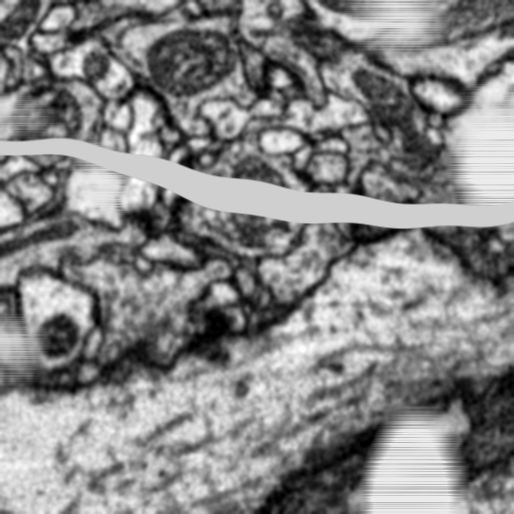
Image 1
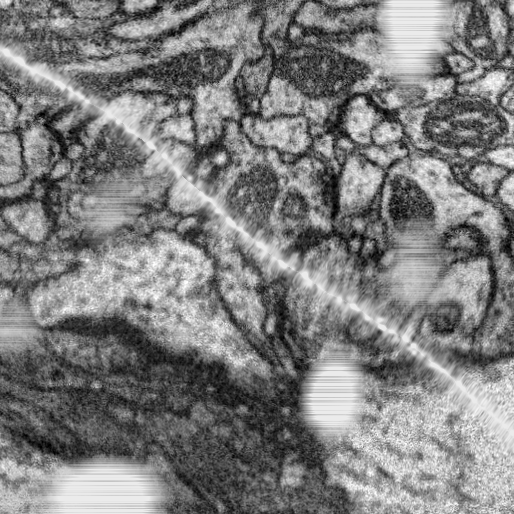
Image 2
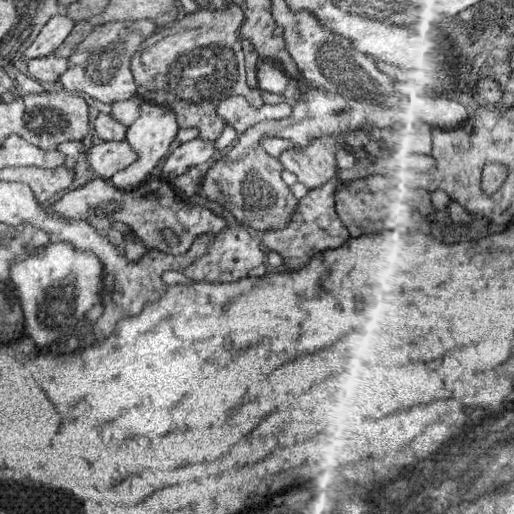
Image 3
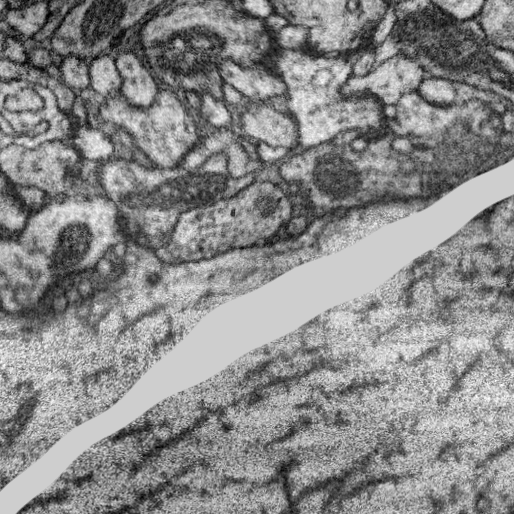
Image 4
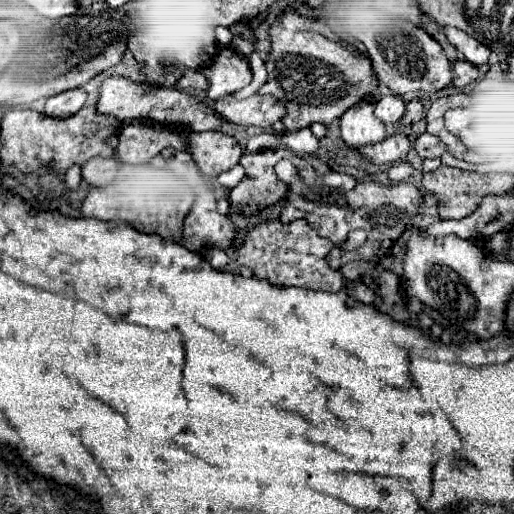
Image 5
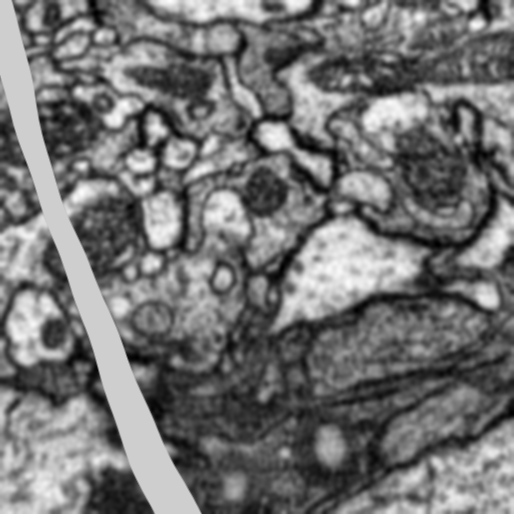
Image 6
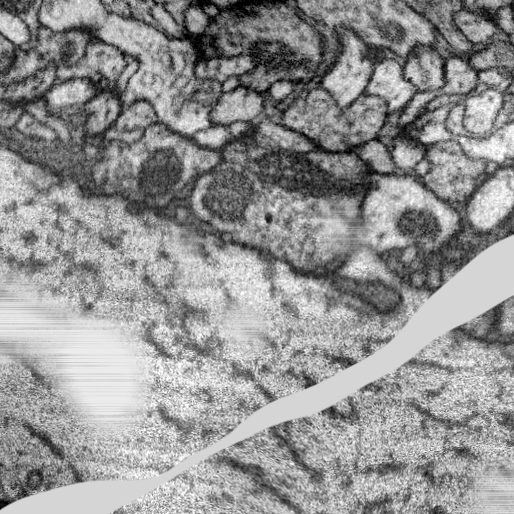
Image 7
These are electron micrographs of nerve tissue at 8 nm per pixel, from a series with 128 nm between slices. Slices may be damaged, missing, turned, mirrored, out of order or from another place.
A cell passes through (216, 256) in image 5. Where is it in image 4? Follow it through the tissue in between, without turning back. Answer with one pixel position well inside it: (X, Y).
(296, 226)

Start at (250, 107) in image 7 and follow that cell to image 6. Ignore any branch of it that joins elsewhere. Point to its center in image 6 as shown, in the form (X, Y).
(365, 187)

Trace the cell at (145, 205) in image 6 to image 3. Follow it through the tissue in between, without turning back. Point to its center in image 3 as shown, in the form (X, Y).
(150, 135)

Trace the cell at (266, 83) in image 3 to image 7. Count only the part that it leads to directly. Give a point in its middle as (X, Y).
(166, 75)

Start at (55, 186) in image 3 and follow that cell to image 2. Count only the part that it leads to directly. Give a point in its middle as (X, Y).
(485, 175)

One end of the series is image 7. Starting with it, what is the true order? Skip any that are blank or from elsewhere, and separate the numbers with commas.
7, 4, 5, 3, 1, 2, 6

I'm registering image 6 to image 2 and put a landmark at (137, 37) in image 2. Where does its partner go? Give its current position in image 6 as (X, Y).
(384, 30)

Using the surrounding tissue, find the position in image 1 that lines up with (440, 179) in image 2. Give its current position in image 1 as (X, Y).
(71, 201)

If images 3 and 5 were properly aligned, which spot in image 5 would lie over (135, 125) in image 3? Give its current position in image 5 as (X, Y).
(383, 132)

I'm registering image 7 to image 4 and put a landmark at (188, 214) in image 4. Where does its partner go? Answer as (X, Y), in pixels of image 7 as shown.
(309, 204)

